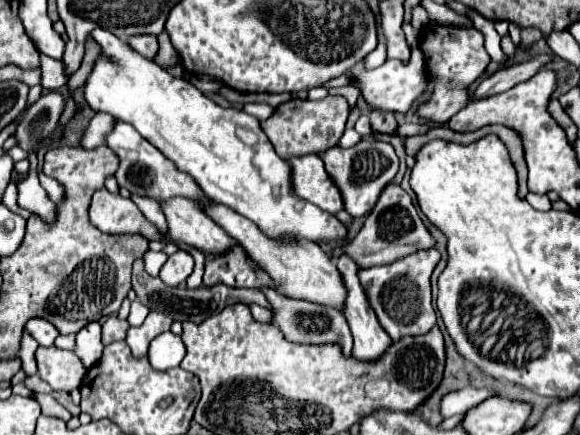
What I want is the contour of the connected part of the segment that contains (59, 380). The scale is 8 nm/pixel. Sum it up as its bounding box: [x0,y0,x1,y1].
[36,346,86,392]

